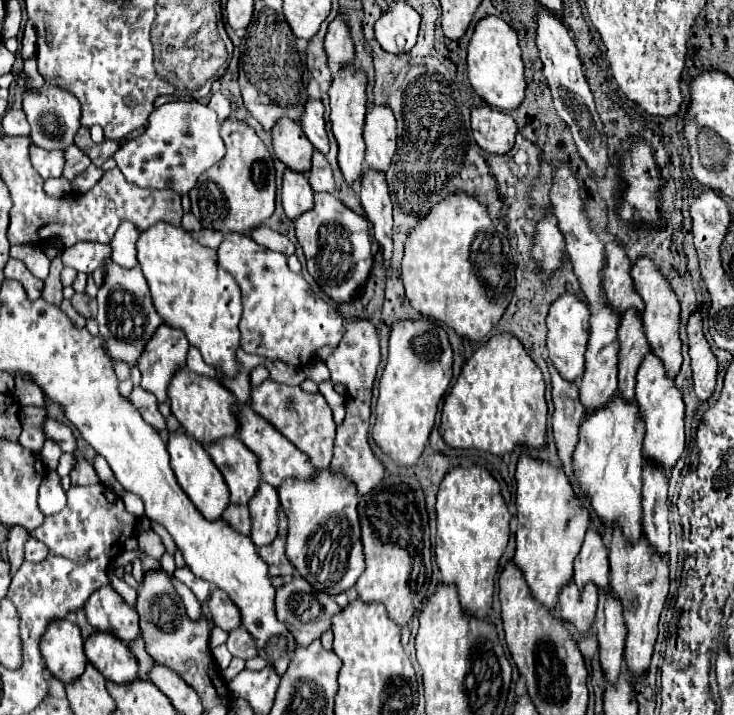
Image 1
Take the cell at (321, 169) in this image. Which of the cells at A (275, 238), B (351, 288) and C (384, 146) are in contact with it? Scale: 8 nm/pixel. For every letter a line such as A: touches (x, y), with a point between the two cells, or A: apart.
A: apart
B: touches (325, 193)
C: apart

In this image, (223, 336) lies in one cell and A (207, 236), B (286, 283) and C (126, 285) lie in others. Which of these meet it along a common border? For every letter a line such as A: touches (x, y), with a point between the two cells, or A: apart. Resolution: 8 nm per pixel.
A: touches (204, 244)
B: touches (240, 294)
C: touches (150, 293)

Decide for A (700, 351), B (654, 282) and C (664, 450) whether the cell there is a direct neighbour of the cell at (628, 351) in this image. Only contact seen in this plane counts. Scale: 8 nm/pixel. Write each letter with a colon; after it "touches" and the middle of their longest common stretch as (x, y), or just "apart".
A: apart
B: touches (644, 332)
C: touches (636, 374)

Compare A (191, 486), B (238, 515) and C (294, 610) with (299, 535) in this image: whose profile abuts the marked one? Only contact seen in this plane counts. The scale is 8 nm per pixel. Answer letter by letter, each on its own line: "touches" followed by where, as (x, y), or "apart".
A: apart
B: apart
C: touches (314, 586)

